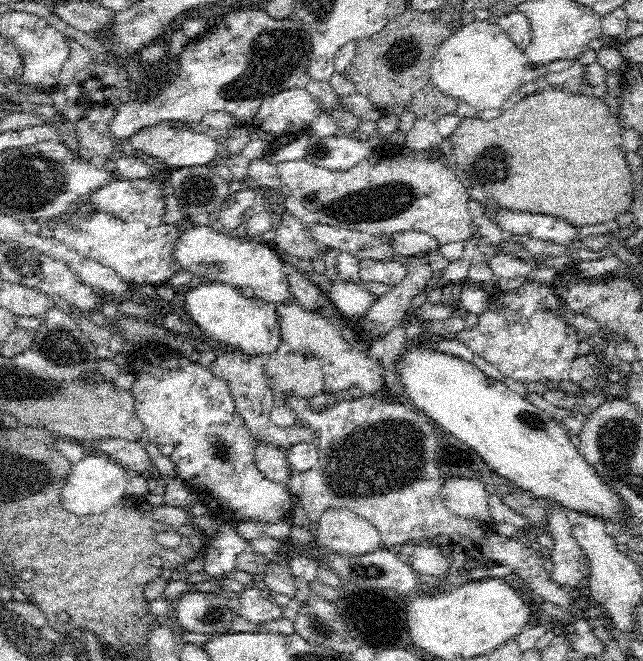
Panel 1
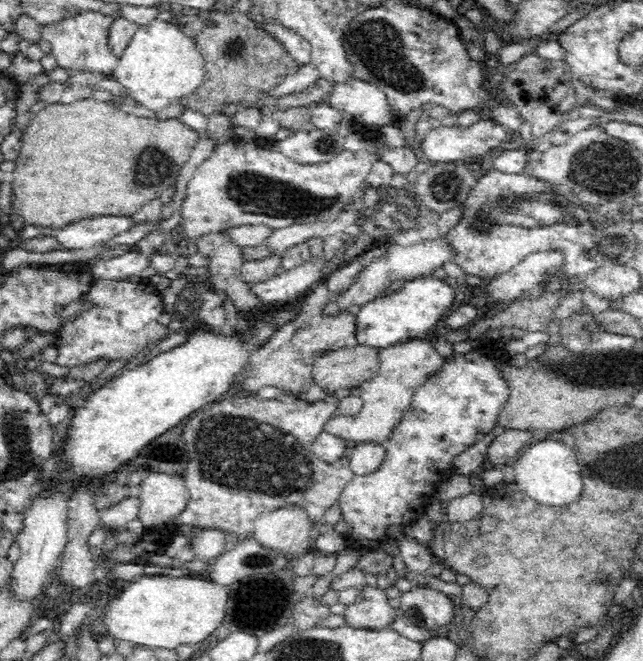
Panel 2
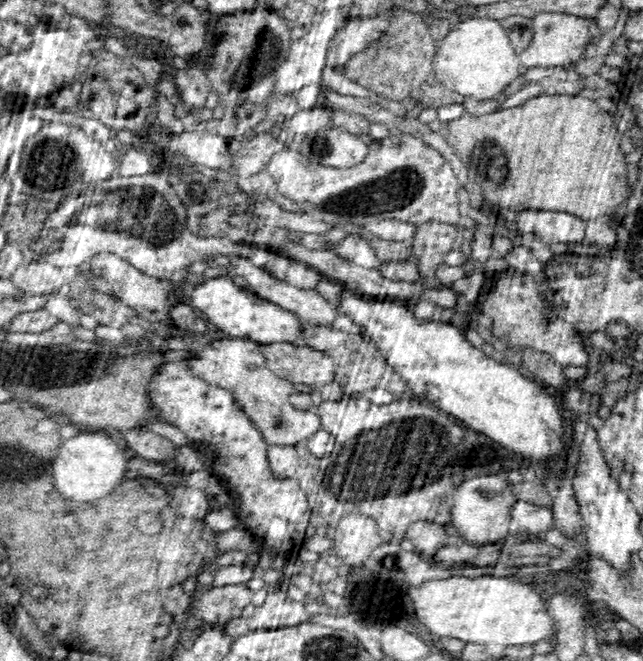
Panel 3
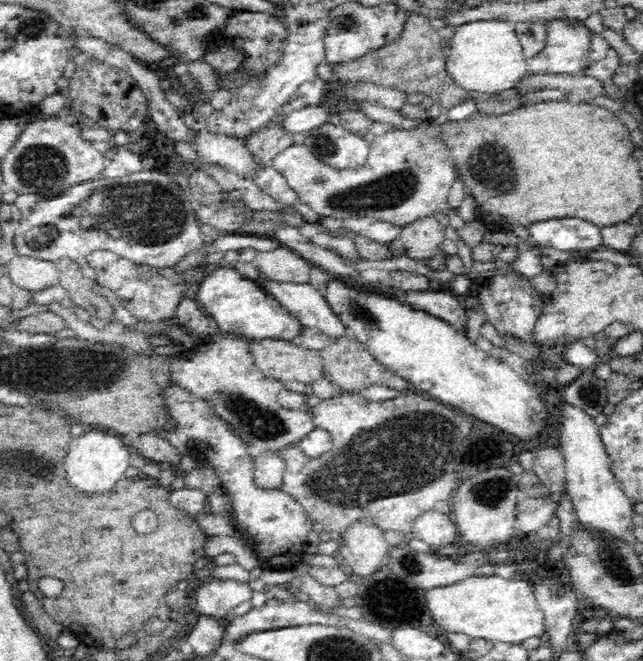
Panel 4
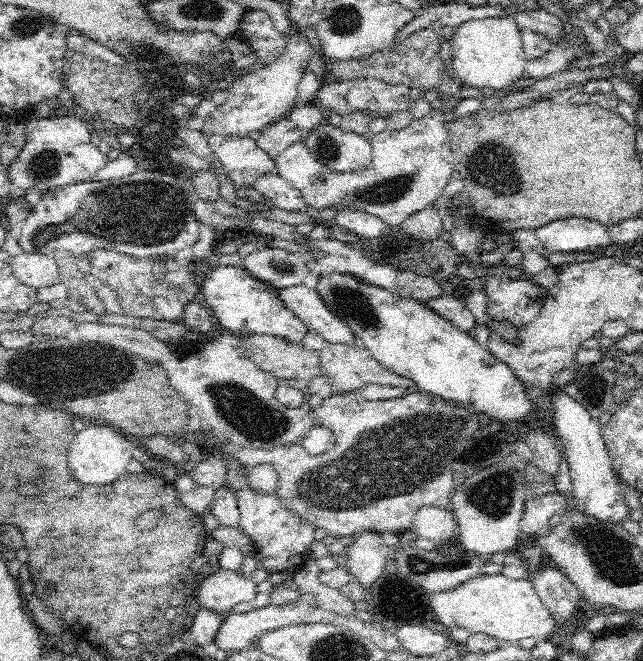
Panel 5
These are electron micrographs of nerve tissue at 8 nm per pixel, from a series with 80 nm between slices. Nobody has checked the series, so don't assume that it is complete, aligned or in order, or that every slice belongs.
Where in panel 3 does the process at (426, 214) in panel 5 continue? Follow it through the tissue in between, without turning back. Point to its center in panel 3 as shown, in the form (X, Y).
(431, 244)

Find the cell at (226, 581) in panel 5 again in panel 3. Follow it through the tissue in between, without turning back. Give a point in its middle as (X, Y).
(220, 605)

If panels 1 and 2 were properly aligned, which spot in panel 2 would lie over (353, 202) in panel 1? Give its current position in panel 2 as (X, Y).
(294, 197)

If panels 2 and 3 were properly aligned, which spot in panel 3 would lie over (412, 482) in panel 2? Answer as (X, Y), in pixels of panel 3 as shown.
(241, 478)

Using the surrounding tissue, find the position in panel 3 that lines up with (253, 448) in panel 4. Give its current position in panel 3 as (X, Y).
(265, 444)

